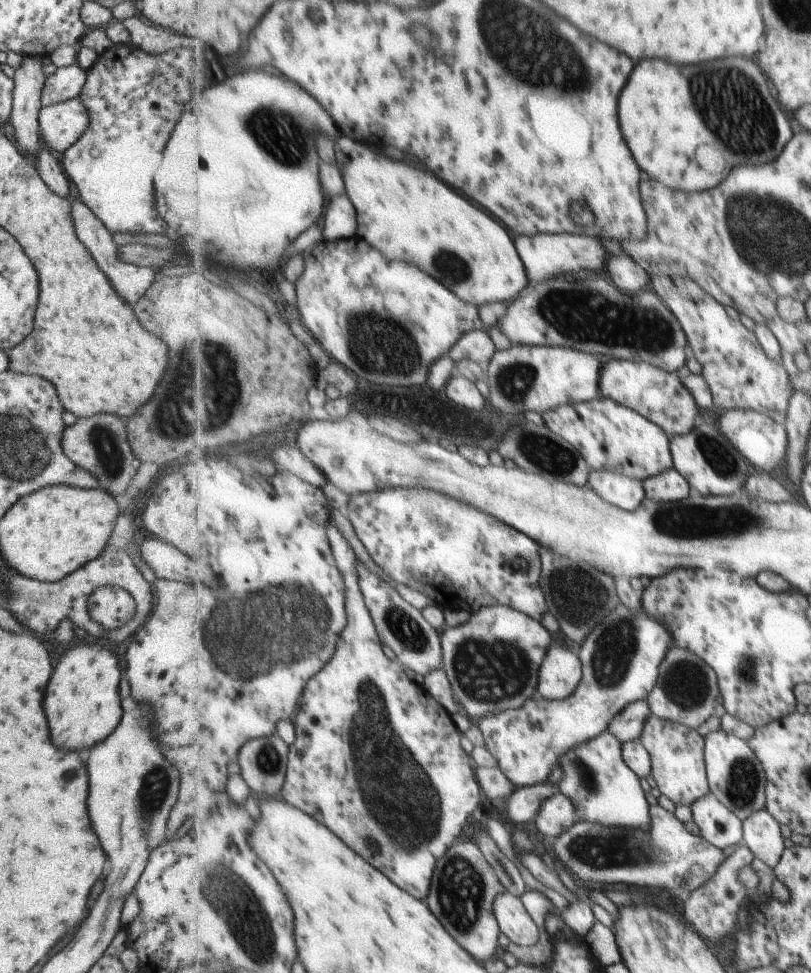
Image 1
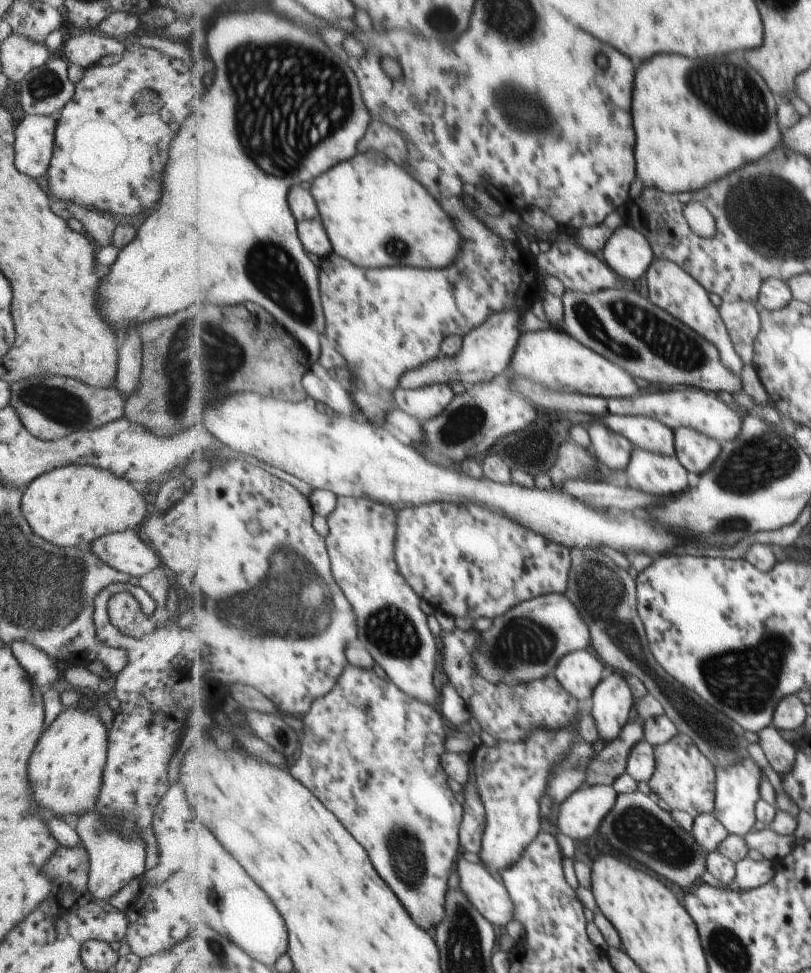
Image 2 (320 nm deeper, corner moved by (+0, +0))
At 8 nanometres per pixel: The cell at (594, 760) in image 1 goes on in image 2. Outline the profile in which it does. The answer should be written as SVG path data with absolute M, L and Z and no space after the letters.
M613 670L597 686L592 696L592 711L599 738L610 743L620 737L631 718L633 692L625 682L627 674Z

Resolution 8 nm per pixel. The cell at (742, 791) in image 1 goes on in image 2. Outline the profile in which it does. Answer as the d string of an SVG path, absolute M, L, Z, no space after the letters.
M751 759L725 769L716 767L717 770L717 790L716 790L716 809L714 814L732 837L743 838L748 835L753 826L757 824L756 804L761 798L759 786L761 786L761 770Z

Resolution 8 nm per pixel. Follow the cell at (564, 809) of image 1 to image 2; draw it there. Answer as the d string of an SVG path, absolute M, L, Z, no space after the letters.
M585 785L560 806L561 832L575 840L591 838L619 800L614 785Z

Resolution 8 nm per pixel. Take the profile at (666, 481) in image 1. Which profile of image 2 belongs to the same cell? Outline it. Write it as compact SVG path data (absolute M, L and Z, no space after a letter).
M593 446L587 448L591 456L596 459L596 470L598 471L598 482L608 485L617 485L621 483L626 487L633 487L638 491L645 491L650 495L656 497L667 497L674 494L685 492L689 487L689 471L685 465L680 461L677 454L670 457L661 453L654 453L653 451L642 449L641 447L634 447L632 449L632 457L629 468L626 471L614 472L609 468L596 454Z

